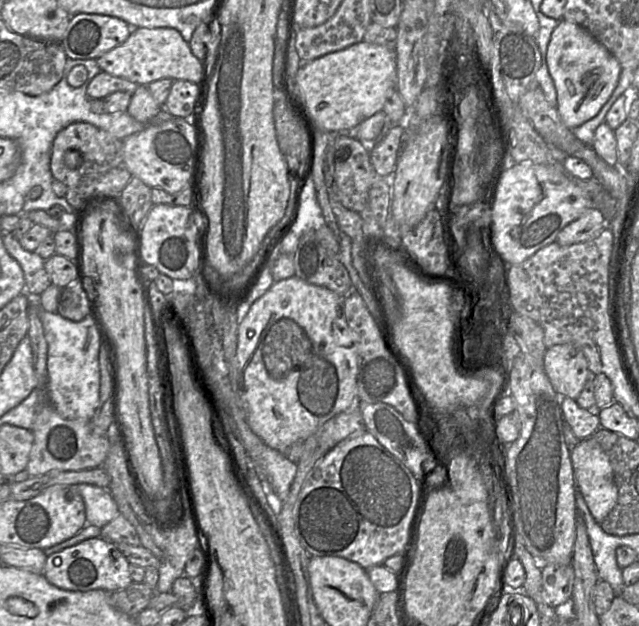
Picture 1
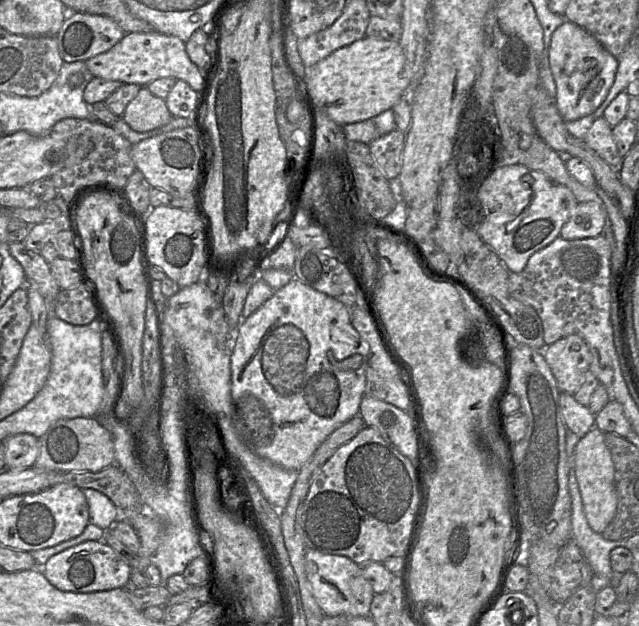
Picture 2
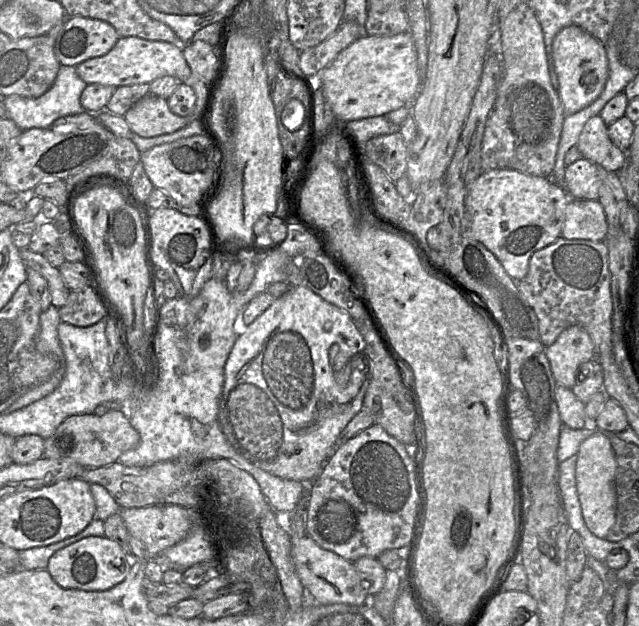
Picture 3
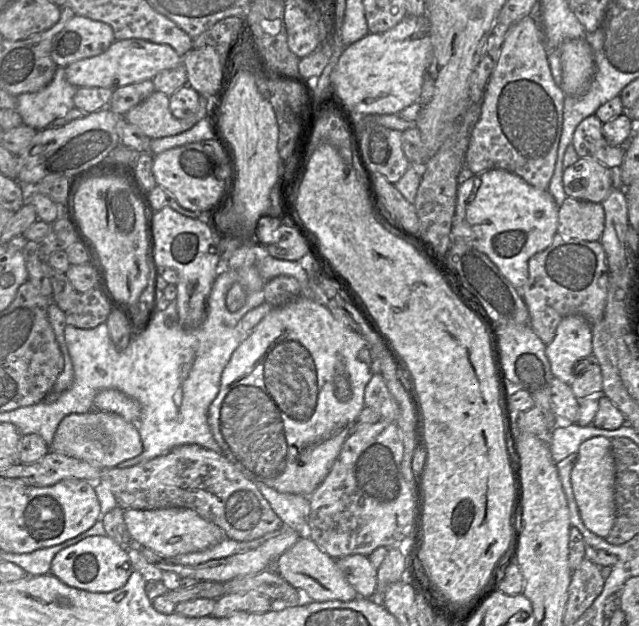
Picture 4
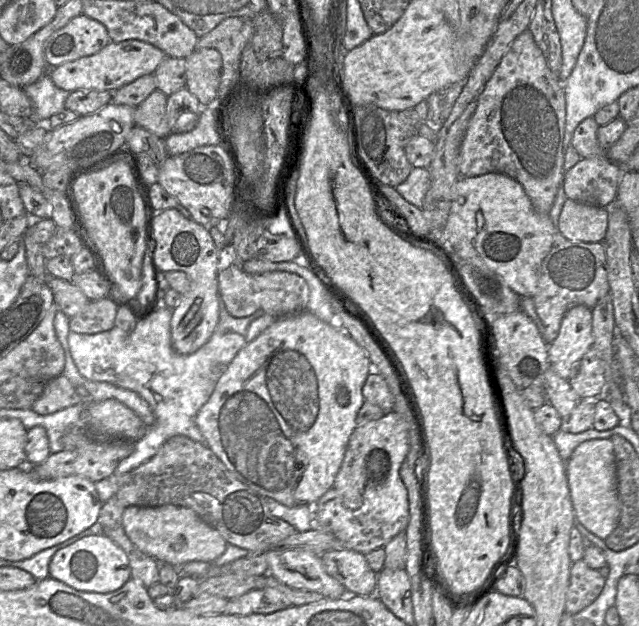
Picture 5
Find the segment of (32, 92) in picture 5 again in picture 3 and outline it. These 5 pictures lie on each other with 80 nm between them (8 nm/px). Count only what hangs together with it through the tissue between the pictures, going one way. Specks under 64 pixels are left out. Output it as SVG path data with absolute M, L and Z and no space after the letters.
M61 65L52 86L36 98L13 94L3 99L7 117L23 131L31 128L50 128L60 117L78 114L86 111L80 103L80 96L88 84L76 72L75 66Z

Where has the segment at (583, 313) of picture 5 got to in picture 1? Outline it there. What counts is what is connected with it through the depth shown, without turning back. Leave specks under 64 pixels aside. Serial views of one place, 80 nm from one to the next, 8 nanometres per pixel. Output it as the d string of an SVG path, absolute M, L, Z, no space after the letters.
M565 343L546 349L543 369L561 397L576 399L591 377L587 360L578 346Z

